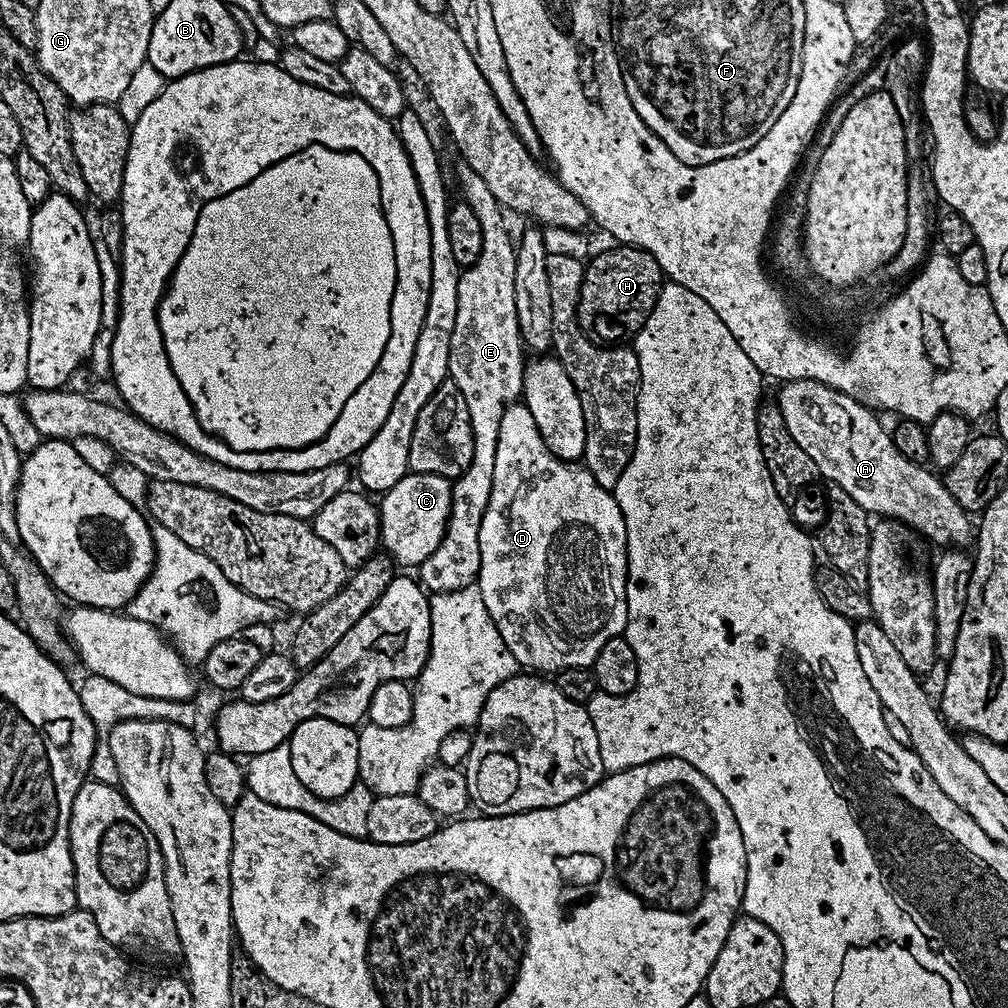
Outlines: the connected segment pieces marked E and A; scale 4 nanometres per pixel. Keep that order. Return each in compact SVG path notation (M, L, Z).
M463 162L457 163L456 176L460 179L460 192L463 203L470 206L470 210L474 210L474 214L478 218L478 223L482 225L482 254L478 256L478 262L474 262L474 266L463 269L459 273L459 280L457 282L457 318L454 321L454 332L451 335L450 341L450 360L449 372L451 383L454 382L455 391L466 402L466 410L470 410L470 426L474 434L474 458L470 462L470 466L462 475L455 477L452 486L452 510L451 516L448 519L448 526L444 531L442 542L438 546L438 550L434 550L434 554L430 554L430 558L426 558L426 562L422 562L418 566L418 579L429 593L435 594L437 592L453 592L454 590L462 590L477 583L480 575L480 563L482 562L482 550L478 546L478 530L482 530L482 518L486 514L486 506L490 502L490 490L494 486L494 460L495 455L498 454L498 430L502 426L502 418L504 411L508 409L510 404L515 404L521 399L524 390L524 370L526 367L526 349L520 343L520 327L518 326L518 310L514 306L514 270L516 269L516 244L514 243L514 236L508 233L508 224L504 221L506 217L505 209L500 207L498 201L494 198L494 194L490 194L490 186L486 186L486 182L482 182L482 178L478 178L478 174L474 174L474 170L470 170L470 166Z
M790 380L779 385L780 400L778 407L786 430L790 430L790 438L814 458L814 466L818 466L821 477L828 484L837 484L876 518L887 518L907 526L913 533L921 532L928 540L940 546L964 546L974 536L974 520L969 513L946 490L943 479L931 467L910 462L903 454L898 454L898 446L894 446L891 431L880 425L875 411L867 404L861 404L853 396L842 394L822 382L813 380Z

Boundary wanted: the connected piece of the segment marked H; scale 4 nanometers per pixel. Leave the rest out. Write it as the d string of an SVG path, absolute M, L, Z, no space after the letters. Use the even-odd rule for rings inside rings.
M611 246L589 259L576 303L576 317L583 332L604 346L620 346L635 341L650 318L666 283L658 262L646 250L631 246Z

